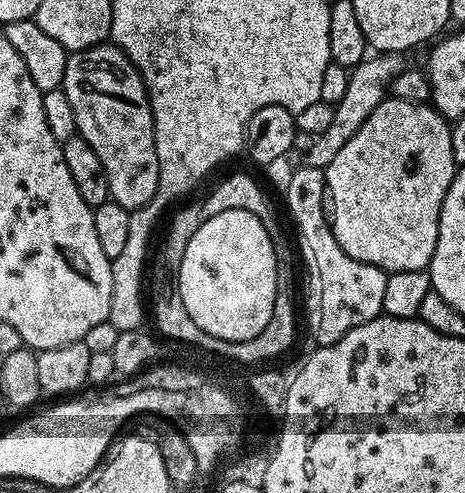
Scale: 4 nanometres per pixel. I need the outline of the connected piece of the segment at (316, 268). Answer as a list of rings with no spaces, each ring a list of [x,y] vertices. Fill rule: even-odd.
[[[300,165],[287,179],[287,211],[299,234],[297,251],[303,254],[307,266],[307,327],[319,347],[339,343],[357,325],[373,321],[383,314],[381,300],[385,294],[388,272],[377,265],[357,261],[341,249],[331,232],[328,212],[325,210],[327,177],[324,168]]]

